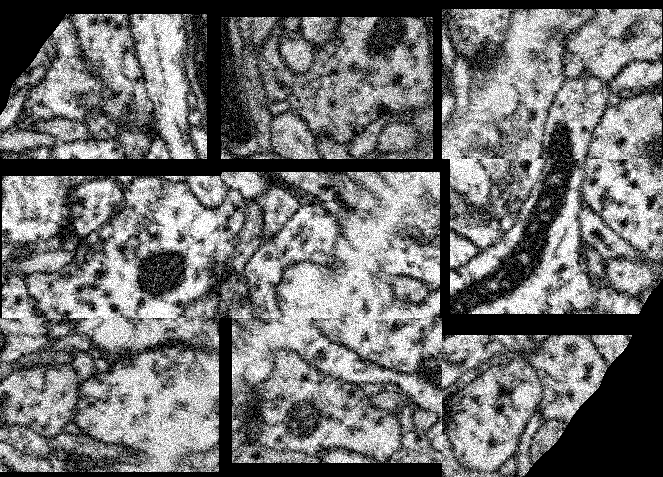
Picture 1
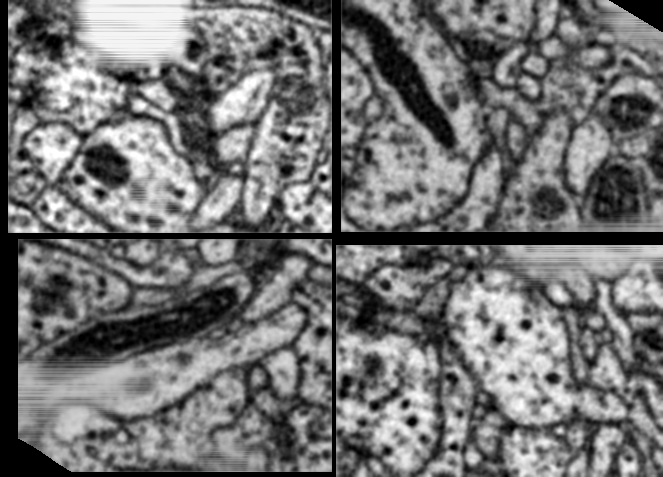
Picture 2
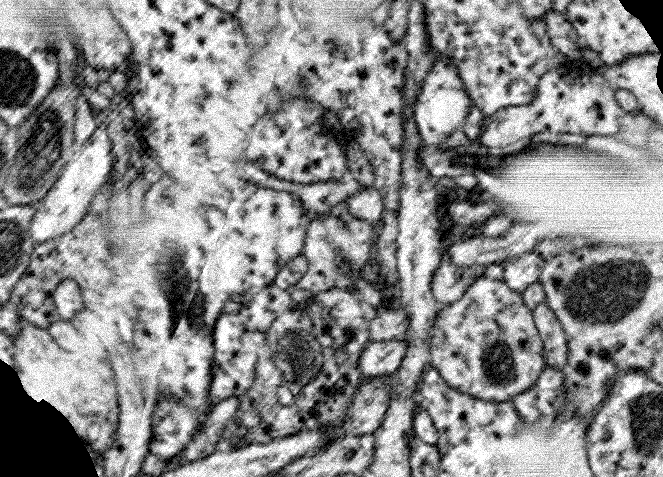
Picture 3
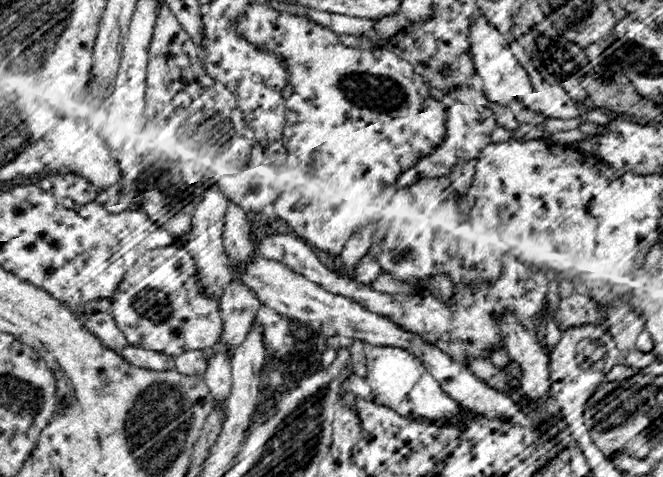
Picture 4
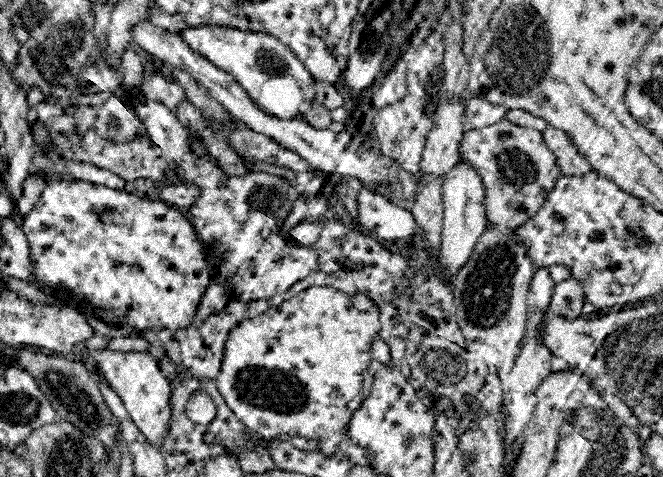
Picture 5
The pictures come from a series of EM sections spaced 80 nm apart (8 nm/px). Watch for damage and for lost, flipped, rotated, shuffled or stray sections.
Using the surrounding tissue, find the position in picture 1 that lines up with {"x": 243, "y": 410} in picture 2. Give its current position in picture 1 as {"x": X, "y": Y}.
{"x": 114, "y": 120}

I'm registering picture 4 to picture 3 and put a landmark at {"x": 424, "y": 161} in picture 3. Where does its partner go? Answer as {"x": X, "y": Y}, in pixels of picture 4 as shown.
{"x": 358, "y": 336}

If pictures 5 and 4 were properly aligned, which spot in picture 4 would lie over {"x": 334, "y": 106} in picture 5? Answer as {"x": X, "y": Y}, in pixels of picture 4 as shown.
{"x": 342, "y": 360}

